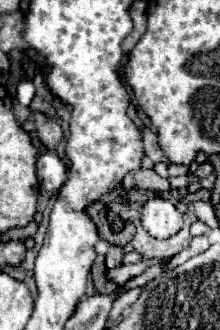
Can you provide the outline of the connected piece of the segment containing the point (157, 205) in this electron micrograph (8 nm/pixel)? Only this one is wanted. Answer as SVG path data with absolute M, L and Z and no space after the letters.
M154 197L142 207L142 227L156 239L168 239L182 229L184 217L172 201Z

